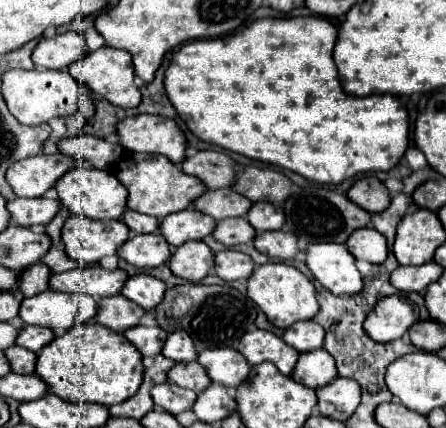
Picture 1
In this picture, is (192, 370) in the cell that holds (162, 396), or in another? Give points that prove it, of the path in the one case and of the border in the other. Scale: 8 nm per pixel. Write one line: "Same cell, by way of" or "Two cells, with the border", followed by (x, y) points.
Two cells, with the border (168, 380), (171, 383), (175, 383), (176, 386), (194, 391), (197, 394)

